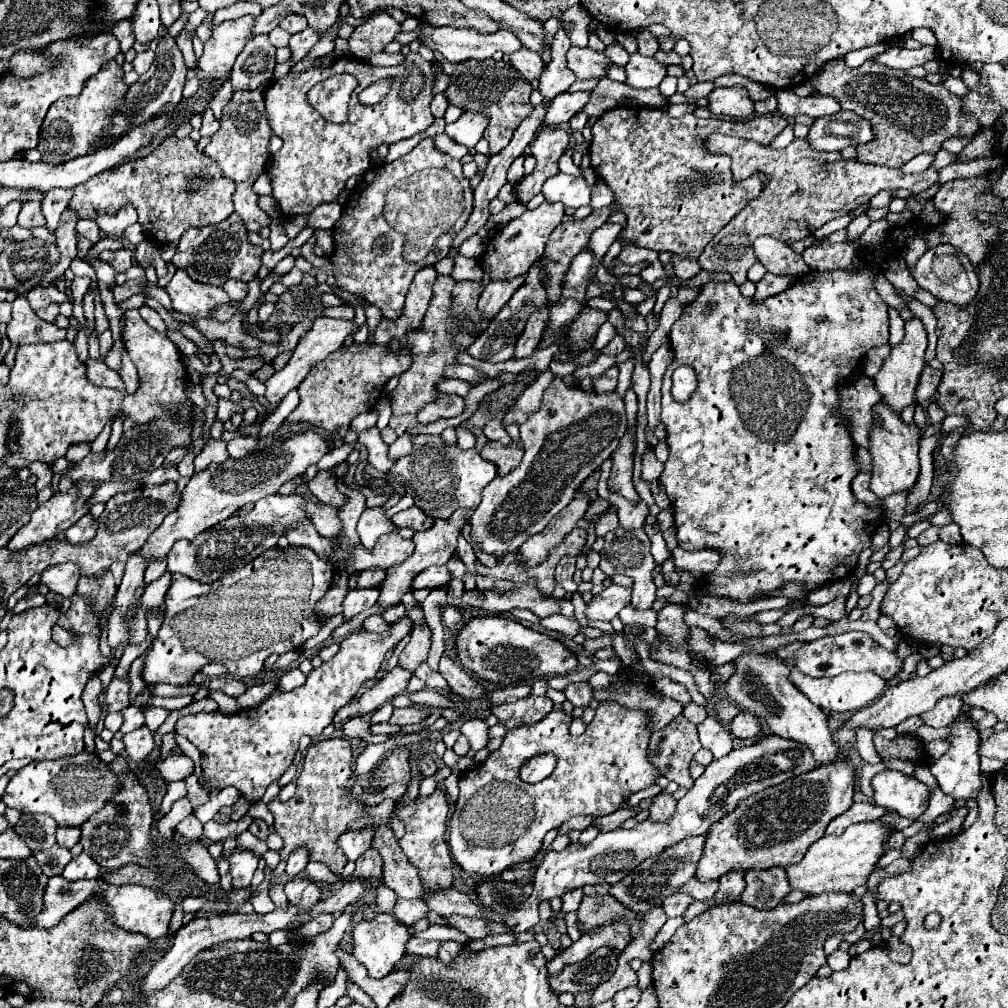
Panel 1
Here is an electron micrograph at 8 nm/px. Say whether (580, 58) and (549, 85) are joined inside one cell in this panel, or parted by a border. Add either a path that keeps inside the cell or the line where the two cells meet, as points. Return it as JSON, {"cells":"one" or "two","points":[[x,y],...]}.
{"cells":"two","points":[[572,46],[569,49],[569,52],[566,54],[566,58],[568,61],[569,69],[573,71],[576,79]]}

